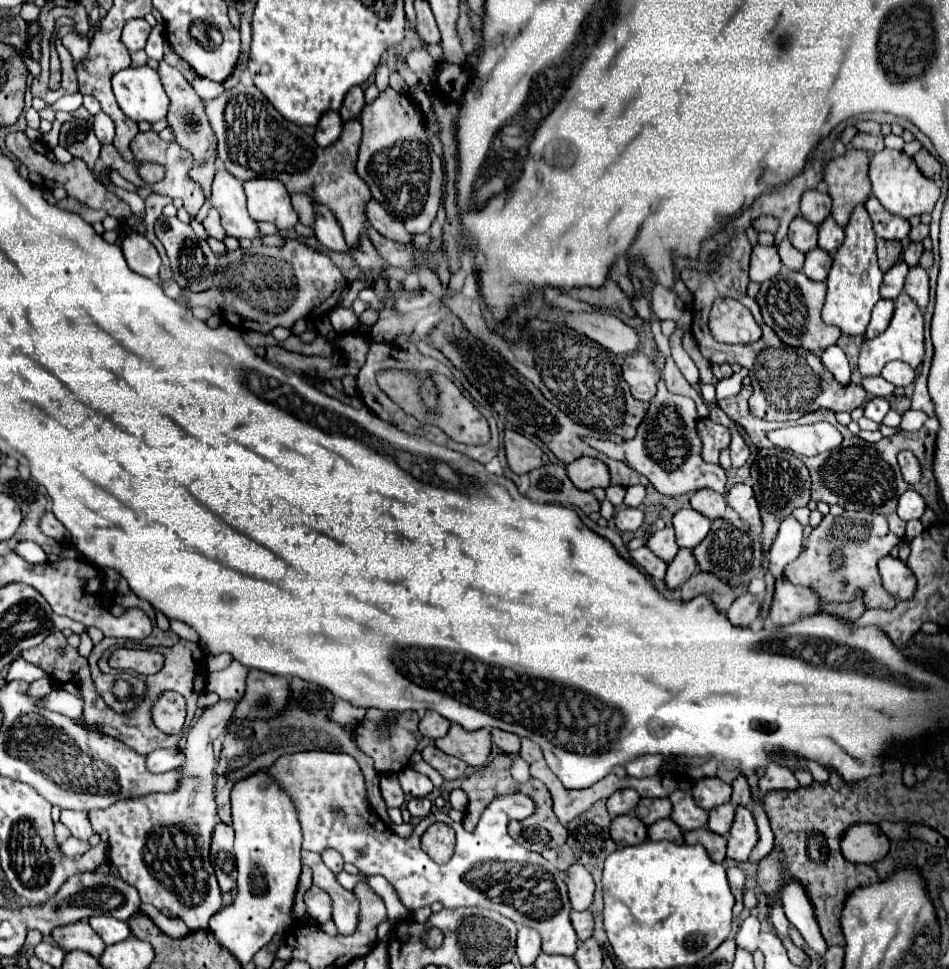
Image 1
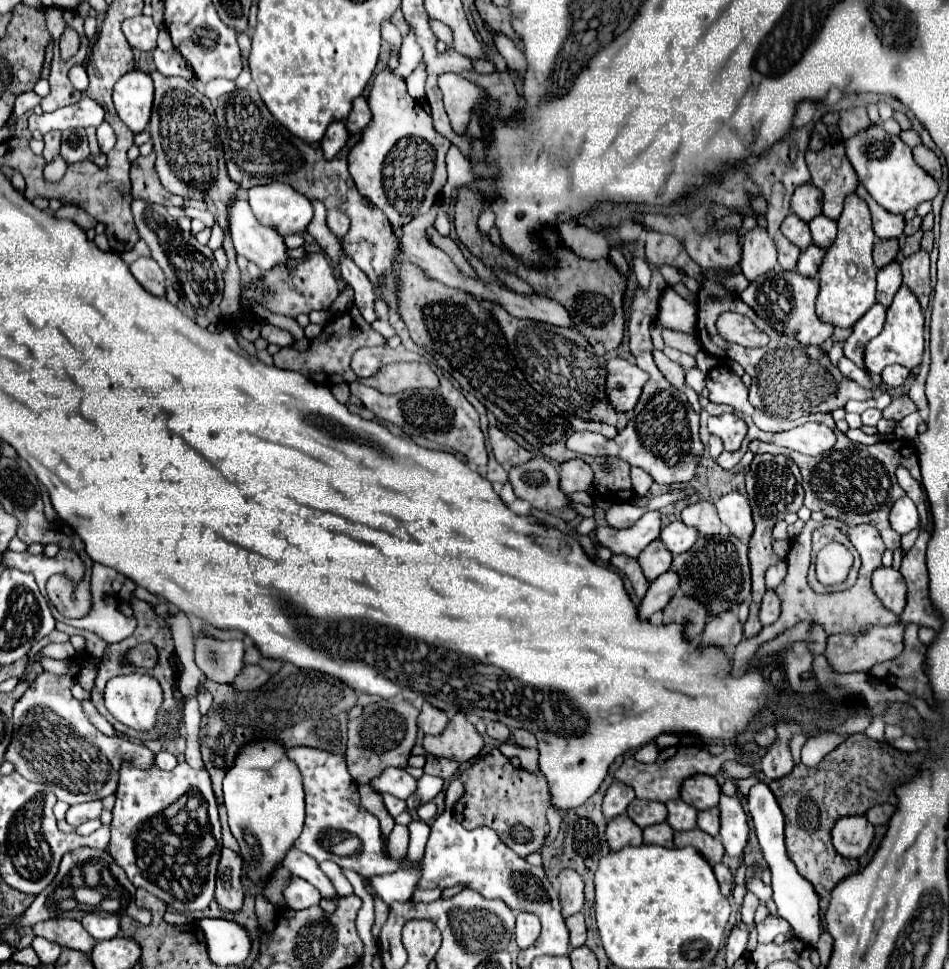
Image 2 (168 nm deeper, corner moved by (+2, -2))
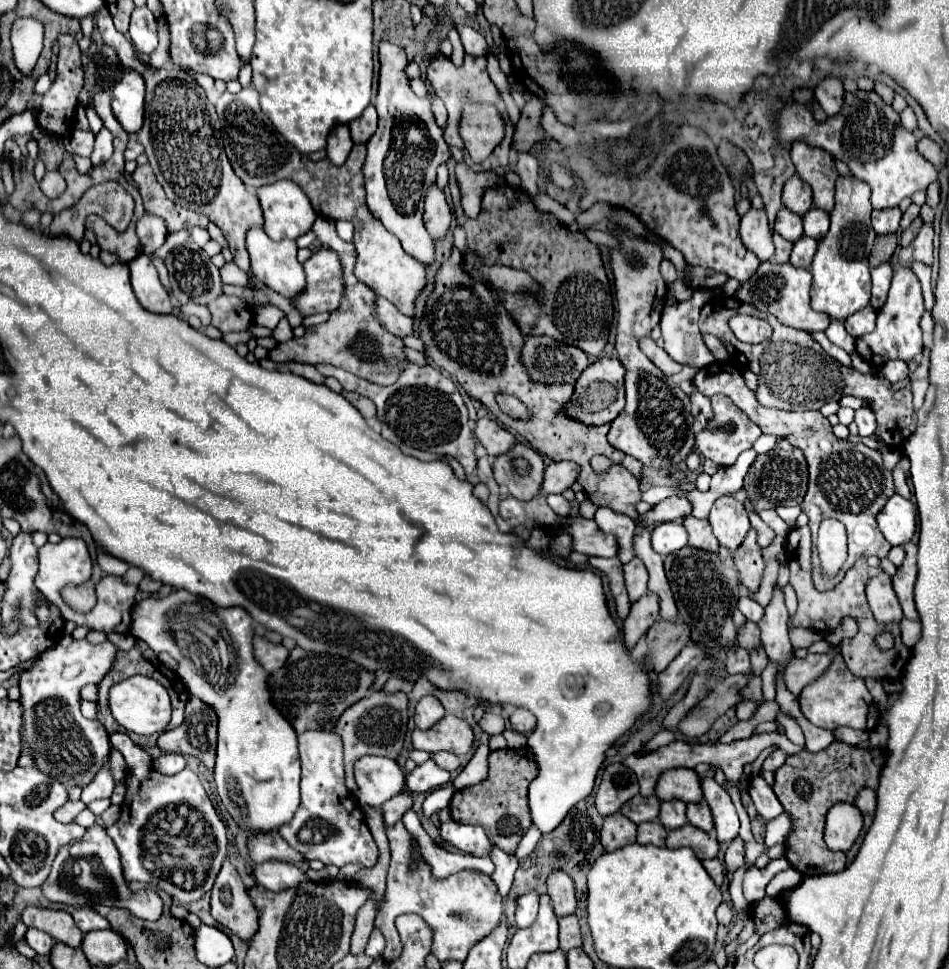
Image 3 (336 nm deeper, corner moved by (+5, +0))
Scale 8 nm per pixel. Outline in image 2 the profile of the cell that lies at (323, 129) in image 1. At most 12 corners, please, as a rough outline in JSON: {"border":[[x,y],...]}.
{"border":[[341,120],[329,124],[321,150],[331,160],[345,146],[349,132]]}

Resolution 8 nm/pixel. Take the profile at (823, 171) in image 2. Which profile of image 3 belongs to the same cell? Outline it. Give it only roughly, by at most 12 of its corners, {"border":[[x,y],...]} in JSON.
{"border":[[794,142],[790,156],[812,188],[814,206],[834,208],[834,158],[826,150]]}

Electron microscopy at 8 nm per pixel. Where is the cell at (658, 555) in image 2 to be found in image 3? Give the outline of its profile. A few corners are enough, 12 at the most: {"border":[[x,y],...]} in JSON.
{"border":[[634,556],[624,564],[630,602],[646,594],[648,572]]}

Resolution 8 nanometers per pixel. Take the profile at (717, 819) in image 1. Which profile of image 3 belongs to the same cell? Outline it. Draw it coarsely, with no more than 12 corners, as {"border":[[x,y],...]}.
{"border":[[706,802],[688,804],[688,822],[714,834],[712,814]]}

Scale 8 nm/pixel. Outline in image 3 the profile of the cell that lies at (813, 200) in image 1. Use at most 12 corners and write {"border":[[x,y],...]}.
{"border":[[792,176],[782,190],[782,202],[796,214],[812,208],[812,188]]}

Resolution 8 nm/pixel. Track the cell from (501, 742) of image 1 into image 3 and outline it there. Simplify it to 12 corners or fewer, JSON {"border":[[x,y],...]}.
{"border":[[484,712],[478,726],[486,734],[502,734],[506,722],[502,716]]}

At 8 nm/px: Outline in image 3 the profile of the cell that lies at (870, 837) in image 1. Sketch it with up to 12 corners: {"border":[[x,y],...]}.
{"border":[[850,802],[826,816],[830,850],[850,850],[862,830],[862,814]]}

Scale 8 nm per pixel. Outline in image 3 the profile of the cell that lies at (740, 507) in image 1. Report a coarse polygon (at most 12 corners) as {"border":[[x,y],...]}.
{"border":[[730,496],[714,502],[708,522],[734,552],[750,530],[746,508]]}

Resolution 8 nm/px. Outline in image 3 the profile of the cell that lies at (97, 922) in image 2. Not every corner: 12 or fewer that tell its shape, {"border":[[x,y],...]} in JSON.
{"border":[[90,906],[76,908],[72,918],[86,934],[110,928],[108,920]]}

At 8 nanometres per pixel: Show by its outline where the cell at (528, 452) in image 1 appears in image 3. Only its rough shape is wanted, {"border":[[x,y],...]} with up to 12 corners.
{"border":[[478,418],[476,436],[490,456],[500,456],[514,436],[490,418]]}

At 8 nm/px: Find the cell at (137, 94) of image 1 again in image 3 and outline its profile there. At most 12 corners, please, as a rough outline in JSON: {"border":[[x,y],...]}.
{"border":[[124,72],[112,112],[128,134],[142,128],[144,80]]}

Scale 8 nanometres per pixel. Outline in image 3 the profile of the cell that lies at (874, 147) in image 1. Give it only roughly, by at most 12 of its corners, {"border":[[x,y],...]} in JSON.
{"border":[[834,76],[820,80],[814,98],[828,116],[840,110],[842,82]]}

